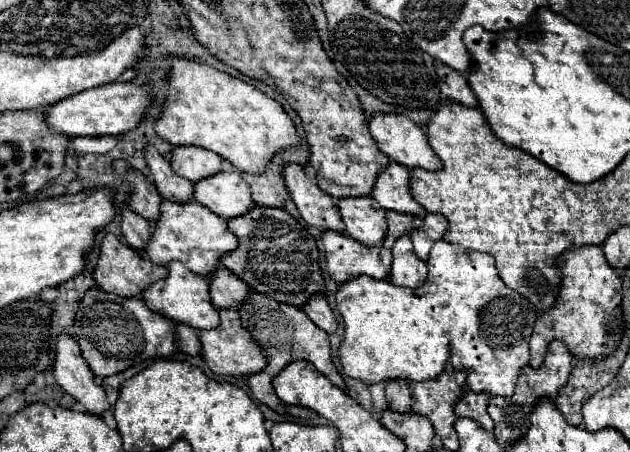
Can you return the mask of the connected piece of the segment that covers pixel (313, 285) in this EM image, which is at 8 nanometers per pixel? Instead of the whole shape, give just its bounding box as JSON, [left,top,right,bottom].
[221,207,325,307]

